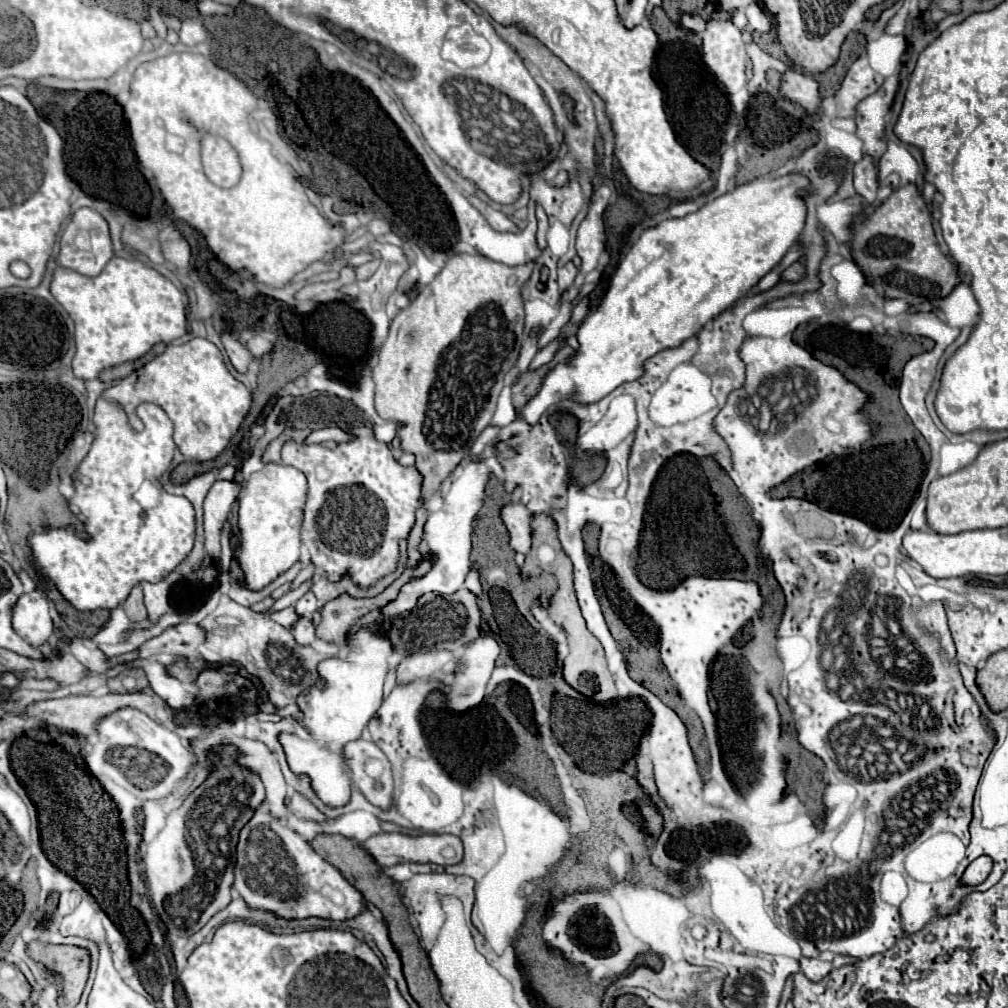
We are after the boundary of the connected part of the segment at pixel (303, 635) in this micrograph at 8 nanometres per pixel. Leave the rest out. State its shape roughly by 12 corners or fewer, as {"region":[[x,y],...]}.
{"region":[[307,617],[293,625],[293,635],[301,645],[315,641],[315,625]]}

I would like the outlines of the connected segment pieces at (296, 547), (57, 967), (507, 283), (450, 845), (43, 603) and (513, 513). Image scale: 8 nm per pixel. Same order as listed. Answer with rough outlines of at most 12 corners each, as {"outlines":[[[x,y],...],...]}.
{"outlines":[[[267,463],[239,497],[249,591],[299,561],[305,475]],[[35,939],[27,953],[63,979],[77,1005],[89,977],[89,951]],[[455,255],[397,313],[375,409],[423,499],[489,425],[533,265]],[[379,833],[363,847],[383,867],[457,865],[455,835]],[[41,589],[23,593],[11,609],[17,635],[31,645],[53,635],[49,599]],[[523,503],[501,511],[511,547],[527,555],[533,543],[533,515]]]}

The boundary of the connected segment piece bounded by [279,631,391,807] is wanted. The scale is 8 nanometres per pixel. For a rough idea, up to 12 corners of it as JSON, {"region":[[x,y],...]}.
{"region":[[349,635],[319,663],[325,689],[297,699],[283,733],[291,771],[341,807],[353,781],[341,747],[379,709],[389,641]]}

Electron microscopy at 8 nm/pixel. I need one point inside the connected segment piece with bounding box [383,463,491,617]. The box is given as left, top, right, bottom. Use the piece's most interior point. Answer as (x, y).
(447, 532)

